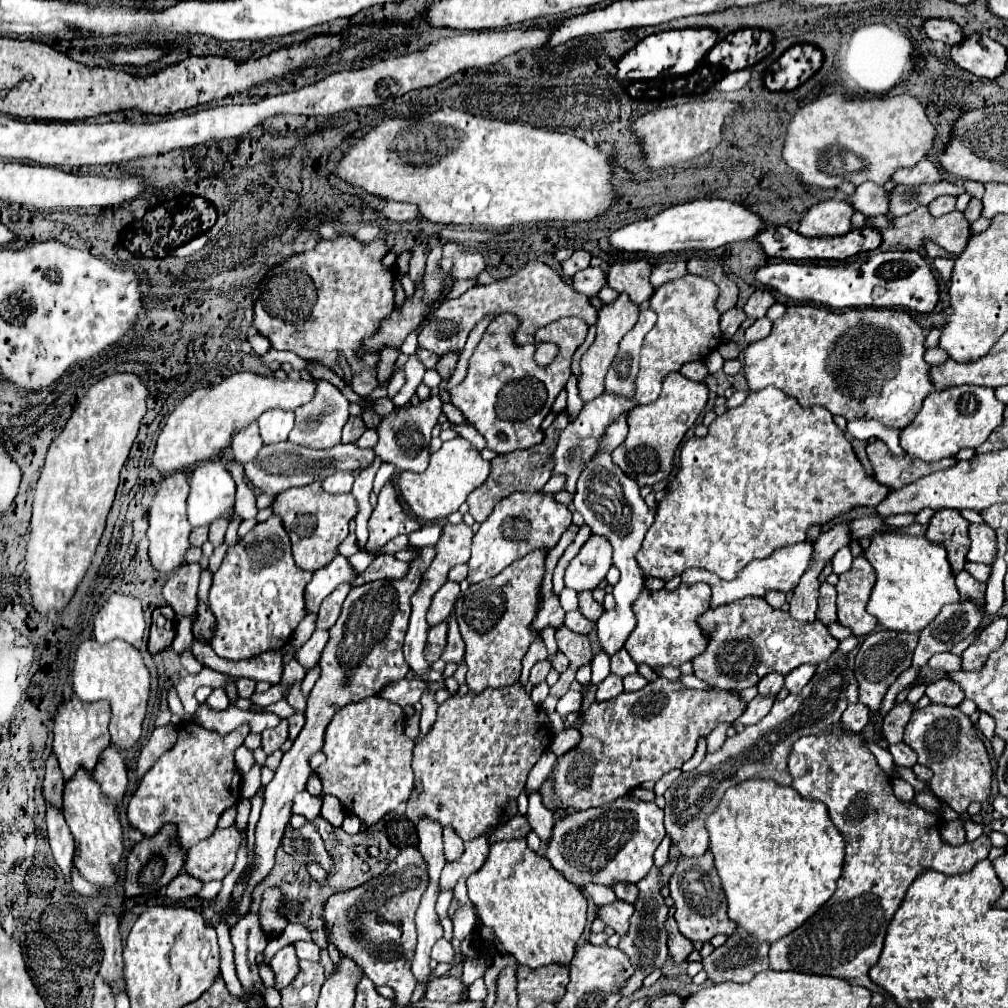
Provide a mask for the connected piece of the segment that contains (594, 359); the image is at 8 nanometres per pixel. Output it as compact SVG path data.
M620 295L614 303L604 305L598 311L598 321L596 321L596 339L590 345L590 349L582 355L580 361L580 379L578 379L578 389L580 389L580 399L584 403L600 397L604 393L604 377L608 373L610 363L614 361L614 355L618 351L618 343L620 339L634 327L634 323L638 321L638 305L632 303L626 295Z

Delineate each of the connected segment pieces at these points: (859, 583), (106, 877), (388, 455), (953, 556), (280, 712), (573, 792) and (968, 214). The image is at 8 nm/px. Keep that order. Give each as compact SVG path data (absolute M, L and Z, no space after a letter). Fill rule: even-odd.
M860 553L852 569L840 575L836 585L838 589L838 621L844 627L850 627L856 637L868 635L874 631L878 619L866 611L876 575L872 565L866 563L866 555Z
M80 771L74 781L68 781L64 787L64 817L66 823L74 835L76 841L76 855L74 855L74 867L78 873L100 889L110 889L116 885L118 875L112 861L120 861L124 853L124 839L122 839L122 827L116 815L116 807L112 803L106 803L108 797L100 791L100 785L84 771Z
M434 395L428 401L422 401L420 405L398 407L388 417L384 417L376 429L380 437L378 445L374 447L376 455L382 461L392 463L398 471L414 471L414 473L426 471L428 461L430 461L430 439L432 439L430 433L432 433L432 427L438 423L440 413L442 413L440 395Z
M938 509L928 523L926 539L942 545L948 551L948 561L952 571L958 575L966 565L966 553L970 547L968 537L970 523L954 509Z
M281 699L280 701L266 706L267 712L276 713L281 719L287 719L290 715L295 713L295 710L288 704L286 699Z
M664 677L640 691L620 693L616 699L594 703L586 711L586 723L580 727L580 745L558 757L550 777L540 787L544 805L550 811L560 807L582 811L610 803L644 781L658 781L694 755L700 737L706 737L724 721L738 719L744 709L746 705L738 695L694 691Z
M972 199L968 209L964 211L964 217L966 217L968 223L974 223L980 217L980 213L982 213L982 201L980 199Z

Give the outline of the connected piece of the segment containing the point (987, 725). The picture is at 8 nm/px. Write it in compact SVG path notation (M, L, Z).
M980 713L978 729L982 731L982 735L984 735L988 741L992 741L992 737L994 737L994 719L987 713Z

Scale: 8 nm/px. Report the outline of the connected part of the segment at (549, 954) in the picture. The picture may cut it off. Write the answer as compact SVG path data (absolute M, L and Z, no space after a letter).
M522 837L522 839L512 839L512 841L500 841L500 843L494 843L494 845L490 847L490 855L488 855L486 863L482 865L480 871L476 871L474 875L470 875L470 877L466 879L466 885L468 885L468 895L470 895L470 899L472 899L472 903L474 903L476 909L478 909L480 923L494 929L494 933L496 933L498 941L502 943L502 947L504 947L508 953L512 953L512 955L518 959L520 965L542 967L542 965L550 965L550 963L562 963L562 965L568 965L568 963L572 961L576 941L580 939L580 935L582 935L582 931L584 931L584 925L586 925L586 897L582 895L580 887L576 887L574 883L566 881L566 877L562 877L562 873L558 873L558 871L550 865L550 861L546 861L546 857L540 857L538 853L534 853L534 851L526 845L526 839L524 839L524 837Z

